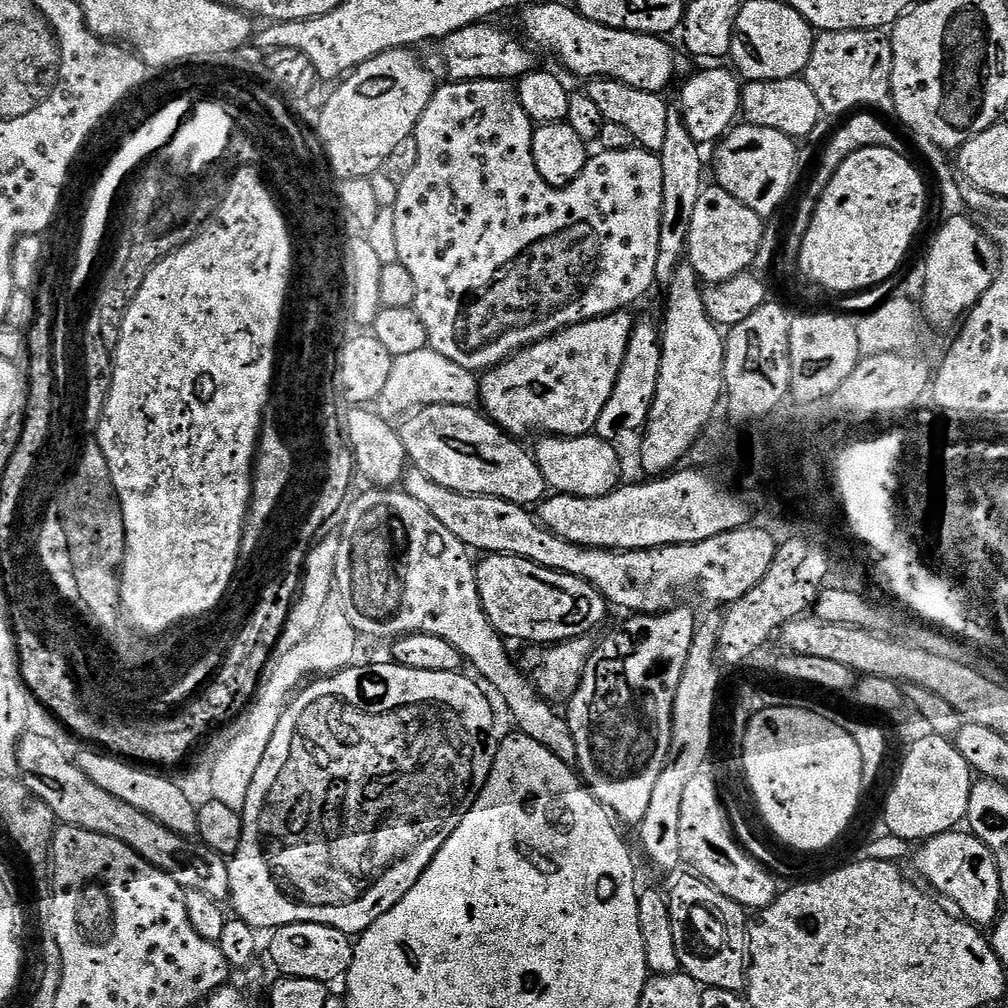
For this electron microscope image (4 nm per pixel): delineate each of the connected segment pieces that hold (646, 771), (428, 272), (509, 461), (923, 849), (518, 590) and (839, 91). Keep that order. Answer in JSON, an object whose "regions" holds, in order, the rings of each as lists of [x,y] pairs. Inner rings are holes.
{"regions":[[[[673,606],[667,612],[659,614],[632,614],[627,618],[621,628],[612,628],[598,643],[593,647],[588,655],[588,661],[584,667],[584,673],[580,678],[580,684],[574,690],[571,700],[567,701],[566,719],[570,726],[570,734],[574,734],[574,746],[578,746],[578,765],[579,775],[582,777],[587,789],[592,796],[607,808],[609,813],[617,821],[625,820],[632,826],[639,826],[642,818],[646,818],[646,809],[650,806],[650,797],[654,791],[654,785],[658,782],[658,777],[662,775],[662,770],[668,761],[670,754],[670,742],[672,741],[672,711],[674,710],[674,698],[678,690],[678,682],[682,682],[682,670],[686,666],[686,654],[690,654],[690,642],[694,638],[698,627],[698,616],[695,616],[688,608]]],[[[462,80],[459,82],[444,82],[437,87],[436,93],[432,96],[430,106],[426,106],[426,110],[422,114],[422,118],[418,122],[414,133],[414,144],[416,140],[416,157],[412,160],[412,165],[408,168],[408,173],[404,176],[404,181],[400,184],[400,189],[396,192],[396,200],[391,201],[394,210],[394,241],[397,246],[397,258],[399,264],[406,266],[406,270],[410,270],[410,278],[414,278],[414,290],[416,291],[416,302],[414,305],[415,312],[425,327],[428,335],[427,347],[432,348],[438,354],[442,354],[442,358],[450,358],[450,362],[458,362],[458,366],[462,366],[466,370],[477,374],[483,373],[485,370],[496,367],[497,364],[503,364],[509,356],[527,348],[530,344],[536,344],[542,338],[541,333],[551,334],[553,332],[561,332],[563,328],[569,328],[575,324],[581,324],[587,320],[597,320],[600,316],[608,316],[612,312],[622,312],[631,309],[635,300],[640,300],[647,294],[656,284],[656,267],[658,266],[658,234],[660,233],[660,223],[662,222],[662,162],[659,155],[654,152],[645,152],[639,146],[633,146],[626,150],[616,150],[614,152],[597,151],[589,159],[588,164],[582,170],[582,174],[578,174],[578,178],[574,178],[574,182],[570,182],[565,188],[554,189],[538,174],[538,170],[534,166],[534,158],[532,157],[532,133],[534,125],[528,115],[522,110],[522,102],[516,97],[515,87],[506,80]],[[527,328],[541,328],[541,333],[524,332]]],[[[431,404],[425,408],[415,409],[403,421],[405,424],[399,425],[398,428],[411,467],[426,474],[430,482],[438,482],[438,486],[446,486],[446,490],[454,490],[458,494],[493,496],[521,506],[539,505],[545,499],[546,485],[535,455],[529,449],[527,452],[517,437],[508,435],[493,420],[488,419],[483,411],[475,412],[476,410],[472,406],[457,404]]],[[[967,830],[943,832],[923,841],[917,848],[920,848],[916,852],[916,868],[921,876],[919,879],[933,893],[941,892],[949,900],[949,905],[957,904],[960,907],[958,912],[963,919],[977,926],[996,923],[1002,912],[998,866],[994,854],[990,854],[988,847],[977,836]]],[[[488,554],[481,560],[484,561],[475,565],[481,606],[484,607],[486,618],[494,626],[494,630],[509,641],[529,640],[532,644],[540,644],[539,646],[551,646],[562,644],[566,640],[579,640],[592,634],[588,632],[594,631],[608,616],[610,605],[602,593],[593,584],[574,574],[547,568],[521,556]]],[[[838,30],[821,32],[814,42],[810,62],[802,79],[814,90],[818,106],[825,117],[847,117],[857,110],[868,110],[892,94],[892,41],[883,31]]]]}

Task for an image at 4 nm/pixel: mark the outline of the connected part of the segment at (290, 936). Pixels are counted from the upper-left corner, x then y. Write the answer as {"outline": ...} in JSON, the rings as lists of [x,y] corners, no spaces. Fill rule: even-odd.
{"outline":[[[287,924],[285,928],[275,929],[271,936],[268,952],[272,955],[272,964],[280,971],[281,977],[293,976],[325,982],[333,982],[339,976],[340,979],[347,977],[354,947],[349,933],[340,932],[325,924]]]}

